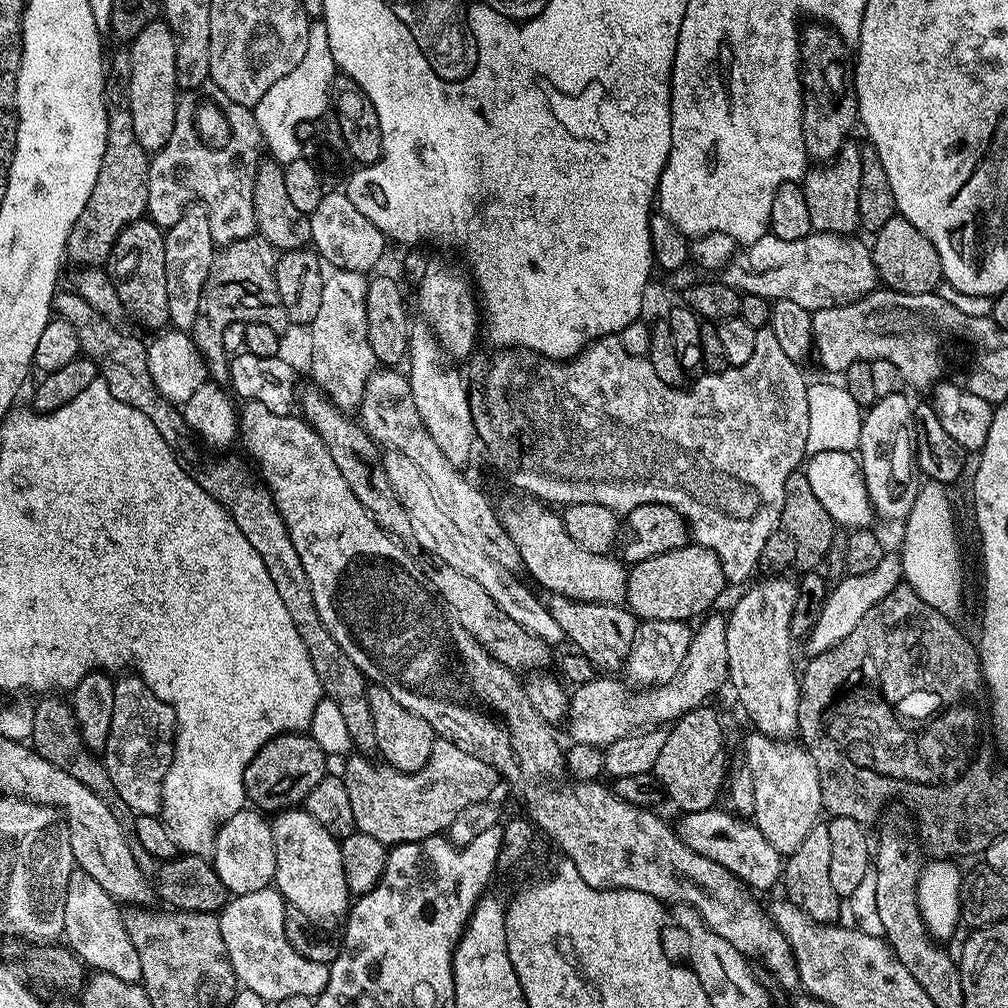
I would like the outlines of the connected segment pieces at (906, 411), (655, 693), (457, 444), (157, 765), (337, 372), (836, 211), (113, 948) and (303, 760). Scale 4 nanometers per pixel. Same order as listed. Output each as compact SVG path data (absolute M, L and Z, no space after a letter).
M895 392L889 396L877 399L871 408L863 413L862 434L858 459L860 469L866 482L868 497L872 503L873 513L884 520L898 520L904 522L914 506L917 489L912 486L912 472L914 473L914 461L916 458L916 446L914 443L914 404L907 400L904 392Z
M709 615L703 621L704 625L693 631L692 641L689 646L689 653L686 654L685 661L676 677L665 684L658 684L649 687L647 690L630 690L627 692L616 680L611 680L611 675L604 674L601 678L595 678L585 684L577 684L571 689L570 699L568 701L568 715L566 725L568 732L572 735L570 738L572 744L594 744L597 746L607 746L620 740L624 736L631 736L637 730L644 730L647 724L671 725L673 722L685 716L691 708L701 707L705 703L707 696L712 696L728 680L728 659L726 658L726 628L725 617Z
M417 322L409 327L406 375L418 418L422 418L422 426L426 426L438 450L442 450L442 454L446 454L456 468L463 469L464 463L472 456L472 443L475 445L478 437L472 421L470 388L464 385L455 367L459 368L436 340L436 332L429 325Z
M128 674L115 677L114 718L110 718L110 732L102 759L119 803L132 809L133 813L155 817L160 811L164 776L172 765L172 750L176 746L176 715L165 700L146 686L141 676L124 675Z
M336 270L331 274L324 277L318 318L314 318L310 325L312 331L310 380L330 397L334 406L352 414L359 409L362 394L366 390L366 382L378 368L374 350L370 350L370 338L366 338L366 290L369 277L365 273L350 270Z
M845 142L830 162L809 167L804 173L802 187L810 222L818 232L852 234L860 228L858 214L858 182L862 182L862 154L860 144Z
M75 870L70 874L67 883L65 904L65 926L63 939L89 969L114 974L114 978L122 978L122 982L137 982L142 974L142 966L138 962L138 950L134 950L134 942L130 942L130 934L126 934L122 908L112 899L90 874Z
M285 732L275 736L266 746L254 754L254 758L244 771L244 794L252 800L257 809L264 814L275 814L303 805L306 794L322 782L326 774L324 768L330 763L329 757L318 746L311 735L304 732Z

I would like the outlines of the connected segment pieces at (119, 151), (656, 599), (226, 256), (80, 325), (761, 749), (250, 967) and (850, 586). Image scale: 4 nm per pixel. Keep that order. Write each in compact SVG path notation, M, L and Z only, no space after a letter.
M124 46L111 53L106 64L104 78L104 105L106 106L106 150L102 154L102 166L90 194L90 202L78 214L74 230L68 235L66 256L77 266L100 266L107 261L118 234L147 213L147 174L149 153L138 146L134 138L134 118L128 109L128 83L130 82L130 54Z
M690 542L628 568L626 607L640 622L650 619L688 622L692 620L691 616L703 617L709 611L707 608L723 594L724 588L726 581L722 562L718 562L716 555L708 548Z
M256 234L225 243L221 248L224 249L212 257L206 286L202 286L202 298L198 298L198 318L194 318L190 332L203 355L208 378L222 386L230 382L228 353L222 342L222 330L226 330L230 322L265 324L281 336L292 323L278 292L277 249Z
M75 290L57 291L54 312L59 319L74 326L81 353L95 362L99 379L110 386L110 394L114 394L118 402L126 402L134 406L134 410L142 410L142 414L146 414L146 418L154 422L158 434L166 438L166 446L184 471L198 482L198 486L202 486L202 490L206 490L206 494L210 494L222 507L228 509L238 530L242 530L250 546L258 550L258 558L266 562L270 582L274 582L274 590L278 590L278 598L282 598L282 606L286 606L286 614L290 614L290 622L294 622L298 638L302 638L302 643L306 645L306 654L310 654L314 674L318 674L321 693L327 699L338 702L338 710L342 710L342 719L346 721L346 730L350 730L353 749L360 754L375 753L374 720L370 718L366 677L358 670L358 666L354 666L354 662L350 662L346 650L342 650L342 646L338 646L338 642L330 638L330 630L322 626L322 618L318 618L318 606L314 606L314 594L310 594L310 578L306 578L306 570L302 570L302 558L298 558L298 550L294 550L294 542L290 542L290 534L264 481L253 473L252 477L236 456L224 457L222 464L218 460L204 460L200 453L201 445L190 435L181 409L156 391L148 369L145 341L140 341L136 336L127 336L120 326L99 313Z
M759 730L753 733L753 736L744 744L744 752L748 755L744 756L754 782L754 814L751 819L756 828L762 830L762 838L766 838L766 842L770 842L770 846L774 846L774 850L778 850L781 857L787 858L791 852L798 850L798 846L802 846L806 834L810 834L810 830L821 819L824 803L818 778L818 766L814 766L814 758L810 758L808 749L799 743L778 740L764 735Z
M269 886L250 894L232 896L218 913L222 942L226 942L226 954L237 981L243 987L254 990L258 998L269 1002L290 998L294 994L315 998L328 981L329 965L302 958L302 954L286 942L285 907L284 897L275 887Z
M885 554L875 570L857 576L845 575L844 580L837 582L836 588L834 584L828 597L824 599L824 605L818 614L818 622L806 637L807 655L809 657L817 656L830 650L838 642L842 642L842 638L846 638L846 634L853 632L854 626L858 626L858 622L862 622L866 610L878 606L878 602L882 602L882 598L886 598L886 594L890 594L890 590L894 590L902 582L902 574L903 566L900 564L899 555Z

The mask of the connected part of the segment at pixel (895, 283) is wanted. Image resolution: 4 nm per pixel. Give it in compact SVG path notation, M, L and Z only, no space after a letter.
M899 214L890 218L886 226L875 229L876 241L871 241L872 258L879 279L885 289L906 294L926 294L937 289L943 281L941 259L930 238Z

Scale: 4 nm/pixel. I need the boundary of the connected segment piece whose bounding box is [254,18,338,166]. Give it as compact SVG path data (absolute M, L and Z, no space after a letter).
M316 18L309 23L306 54L302 54L302 62L290 70L254 105L256 125L260 131L263 147L268 147L267 155L277 164L285 166L302 156L302 145L298 135L305 124L319 120L330 108L330 97L333 95L332 79L338 76L334 62L334 54L330 54L330 38L326 34L323 19Z

